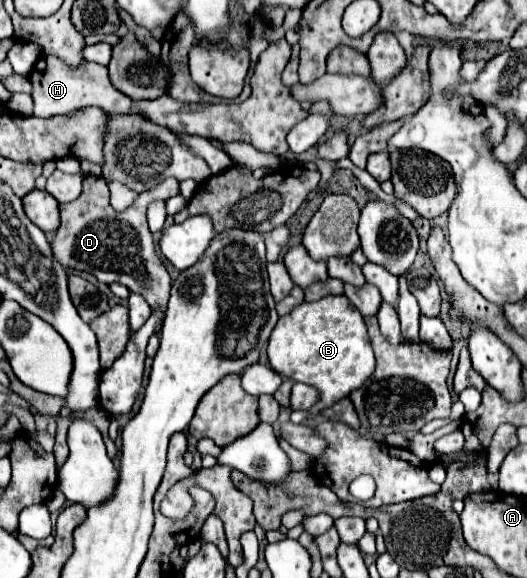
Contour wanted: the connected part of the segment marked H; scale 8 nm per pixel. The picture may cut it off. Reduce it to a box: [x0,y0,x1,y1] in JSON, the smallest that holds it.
[29,55,133,117]

